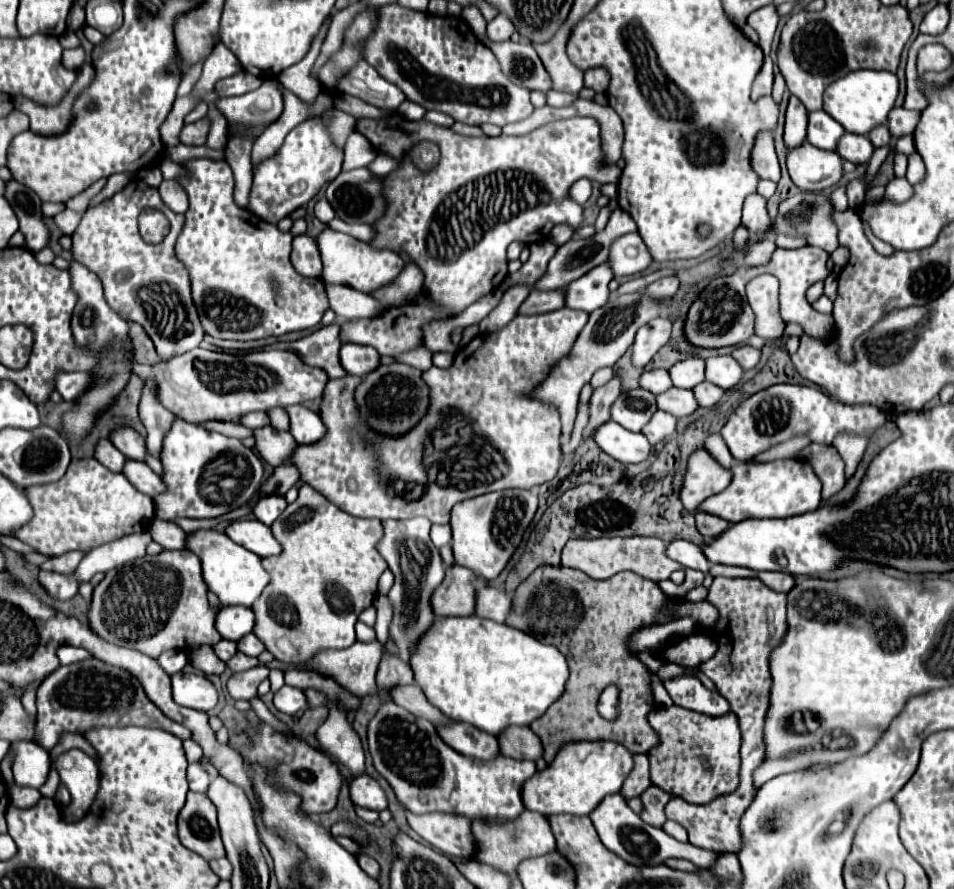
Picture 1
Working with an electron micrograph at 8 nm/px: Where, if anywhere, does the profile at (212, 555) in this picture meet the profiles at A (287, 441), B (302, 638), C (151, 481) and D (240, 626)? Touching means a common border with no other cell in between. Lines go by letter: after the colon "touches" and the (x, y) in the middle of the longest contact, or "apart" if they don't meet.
A: apart
B: touches (269, 581)
C: apart
D: touches (236, 604)

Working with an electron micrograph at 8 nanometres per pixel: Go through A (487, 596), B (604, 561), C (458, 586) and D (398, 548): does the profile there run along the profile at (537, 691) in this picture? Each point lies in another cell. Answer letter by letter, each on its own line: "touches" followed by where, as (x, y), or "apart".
A: touches (489, 619)
B: apart
C: touches (455, 616)
D: touches (420, 640)

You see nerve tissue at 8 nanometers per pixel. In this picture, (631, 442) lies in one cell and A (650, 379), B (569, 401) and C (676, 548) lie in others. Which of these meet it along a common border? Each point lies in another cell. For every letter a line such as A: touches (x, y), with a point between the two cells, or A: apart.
A: apart
B: apart
C: apart

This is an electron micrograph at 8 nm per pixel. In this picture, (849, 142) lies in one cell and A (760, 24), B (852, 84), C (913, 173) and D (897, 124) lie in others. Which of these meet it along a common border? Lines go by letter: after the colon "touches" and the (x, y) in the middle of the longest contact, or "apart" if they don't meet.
A: apart
B: touches (856, 134)
C: apart
D: apart

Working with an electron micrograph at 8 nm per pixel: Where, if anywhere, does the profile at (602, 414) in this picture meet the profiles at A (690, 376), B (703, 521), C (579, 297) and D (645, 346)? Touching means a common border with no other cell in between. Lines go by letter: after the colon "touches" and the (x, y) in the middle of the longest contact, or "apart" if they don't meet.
A: apart
B: apart
C: apart
D: apart

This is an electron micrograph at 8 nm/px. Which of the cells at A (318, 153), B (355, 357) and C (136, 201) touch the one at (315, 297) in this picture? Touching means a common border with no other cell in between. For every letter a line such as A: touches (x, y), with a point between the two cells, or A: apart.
A: touches (259, 217)
B: apart
C: touches (188, 277)

